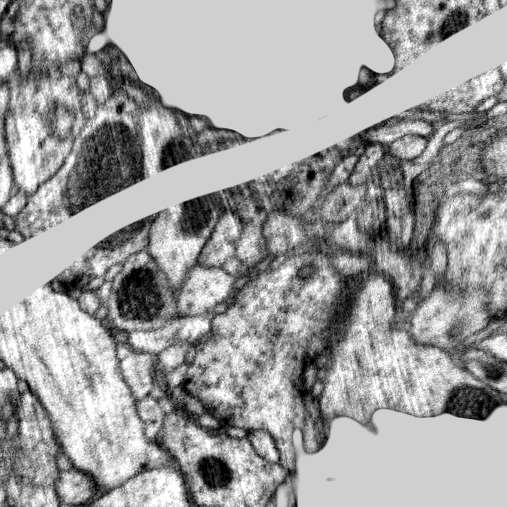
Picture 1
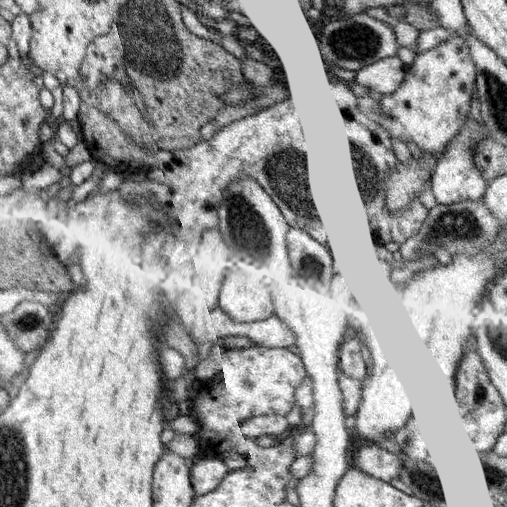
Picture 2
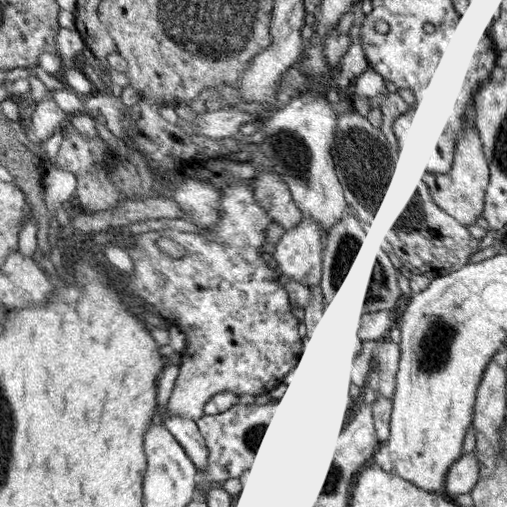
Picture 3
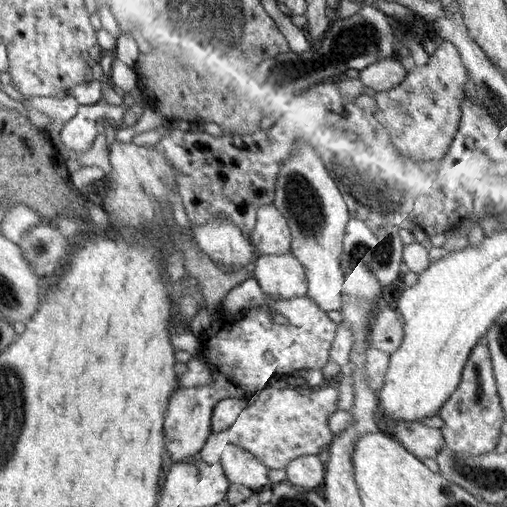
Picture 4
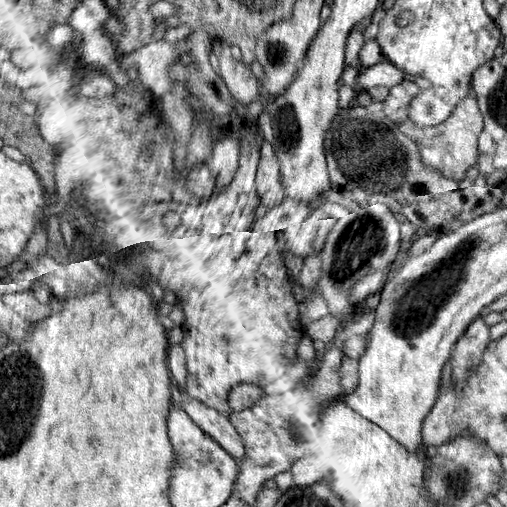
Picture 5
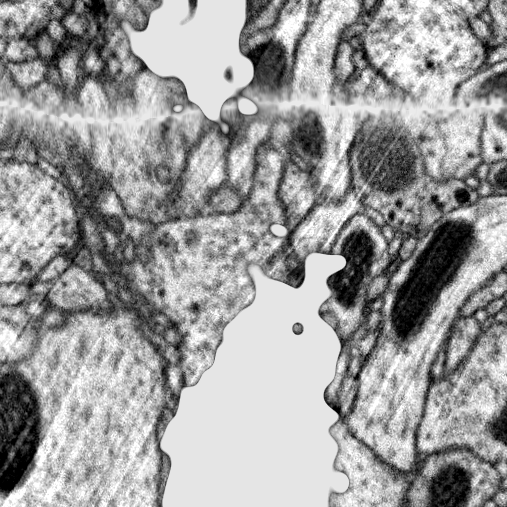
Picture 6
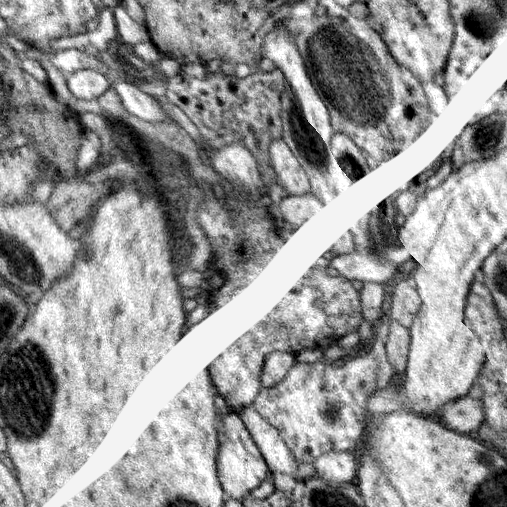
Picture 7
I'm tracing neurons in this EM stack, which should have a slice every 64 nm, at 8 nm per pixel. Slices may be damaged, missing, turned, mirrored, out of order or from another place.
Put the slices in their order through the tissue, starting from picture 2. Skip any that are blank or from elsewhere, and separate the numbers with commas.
2, 4, 7, 1, 3, 5, 6

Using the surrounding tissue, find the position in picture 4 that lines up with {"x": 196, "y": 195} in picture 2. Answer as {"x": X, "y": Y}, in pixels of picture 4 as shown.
{"x": 256, "y": 181}

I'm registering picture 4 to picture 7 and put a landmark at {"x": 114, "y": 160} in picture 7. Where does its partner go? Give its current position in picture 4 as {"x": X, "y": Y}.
{"x": 93, "y": 215}

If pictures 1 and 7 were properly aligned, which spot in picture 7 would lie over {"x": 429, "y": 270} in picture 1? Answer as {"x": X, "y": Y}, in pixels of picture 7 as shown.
{"x": 55, "y": 196}

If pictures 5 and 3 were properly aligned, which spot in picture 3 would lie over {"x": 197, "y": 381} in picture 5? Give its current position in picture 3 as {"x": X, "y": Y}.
{"x": 182, "y": 394}

